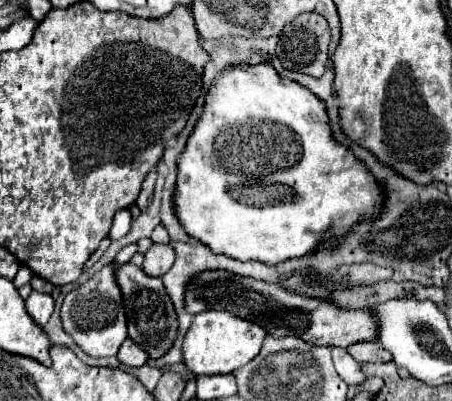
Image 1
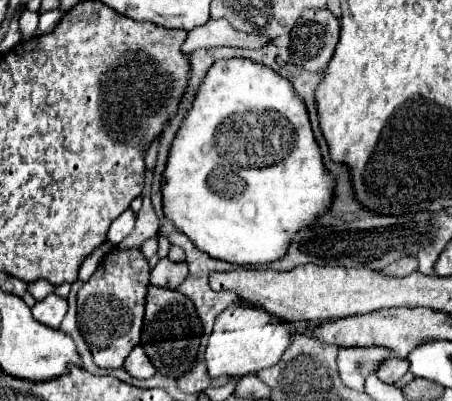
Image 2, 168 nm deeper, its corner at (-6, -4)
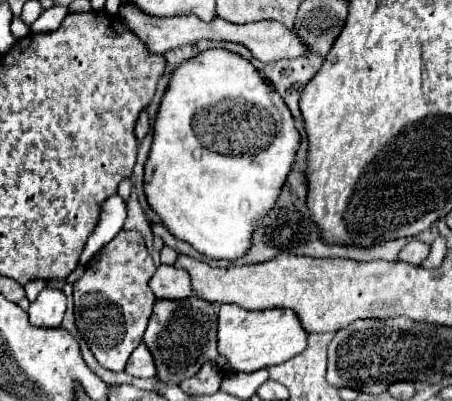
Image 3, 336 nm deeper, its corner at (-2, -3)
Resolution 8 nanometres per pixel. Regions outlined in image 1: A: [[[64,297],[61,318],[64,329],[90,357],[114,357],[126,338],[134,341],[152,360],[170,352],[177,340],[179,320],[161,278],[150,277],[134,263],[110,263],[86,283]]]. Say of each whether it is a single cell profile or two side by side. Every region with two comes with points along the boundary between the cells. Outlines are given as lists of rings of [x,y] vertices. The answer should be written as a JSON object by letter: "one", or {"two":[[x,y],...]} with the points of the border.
{"A":{"two":[[117,265],[114,273],[117,285],[121,290],[129,337]]}}

